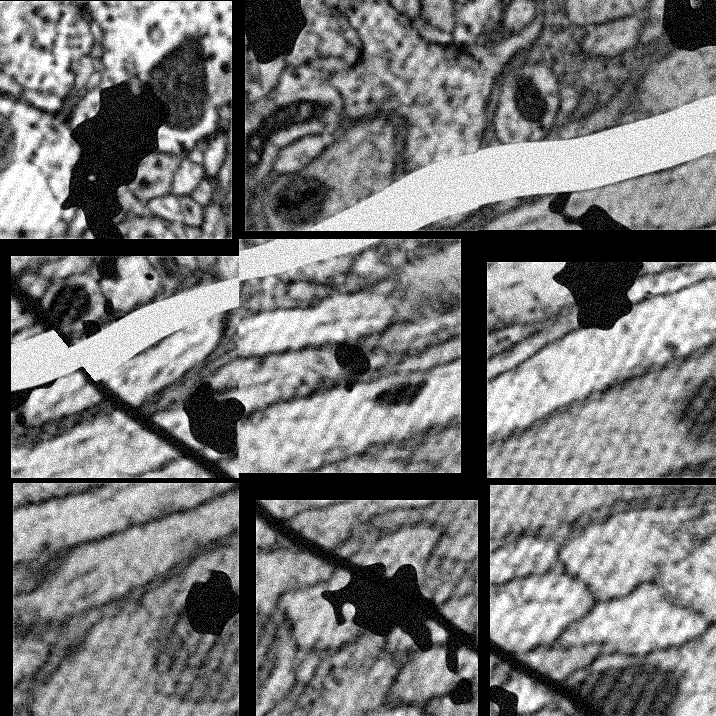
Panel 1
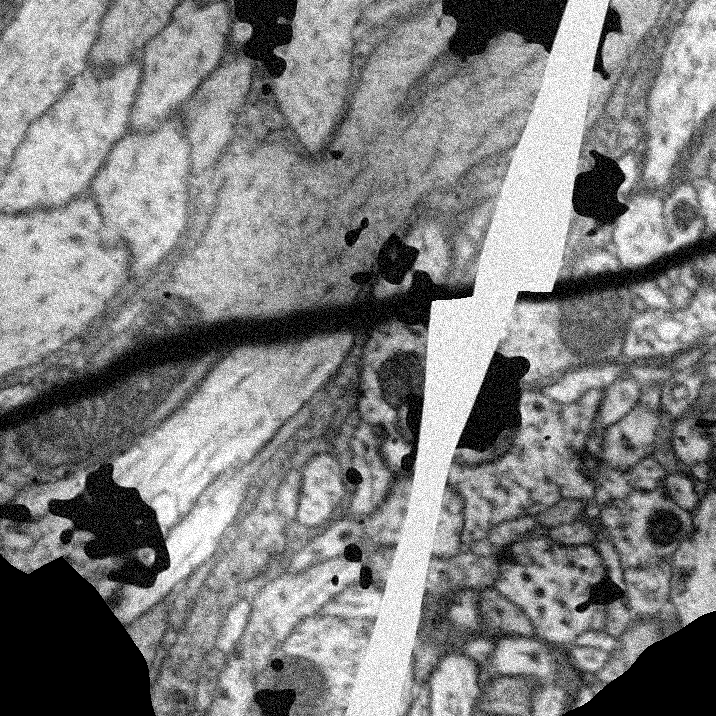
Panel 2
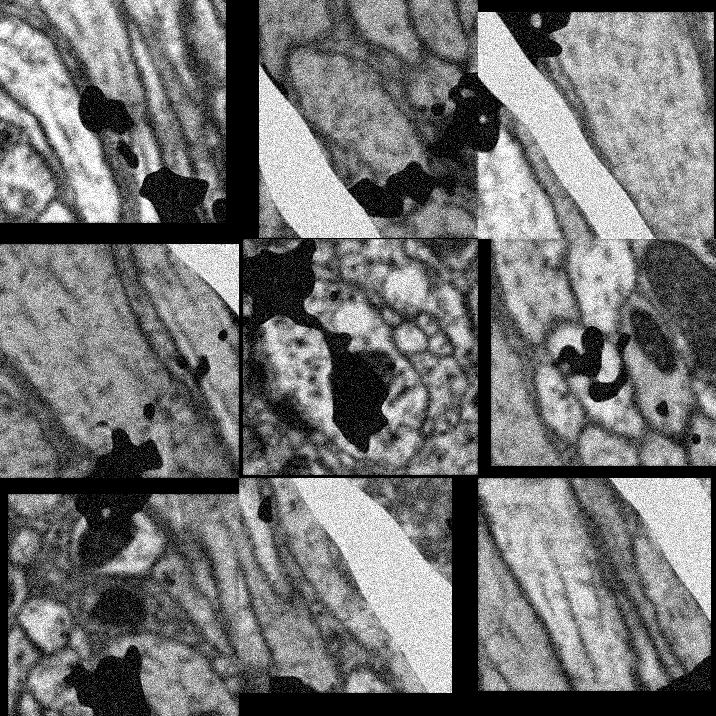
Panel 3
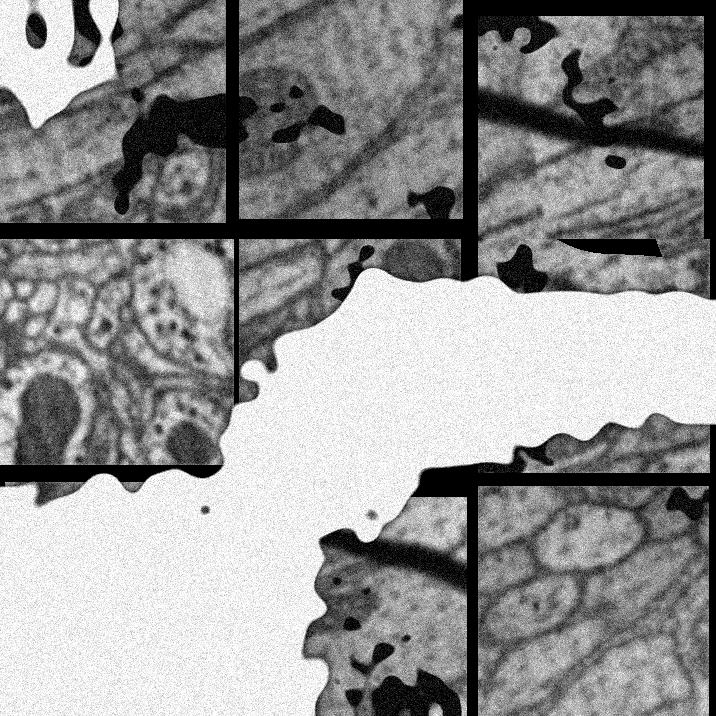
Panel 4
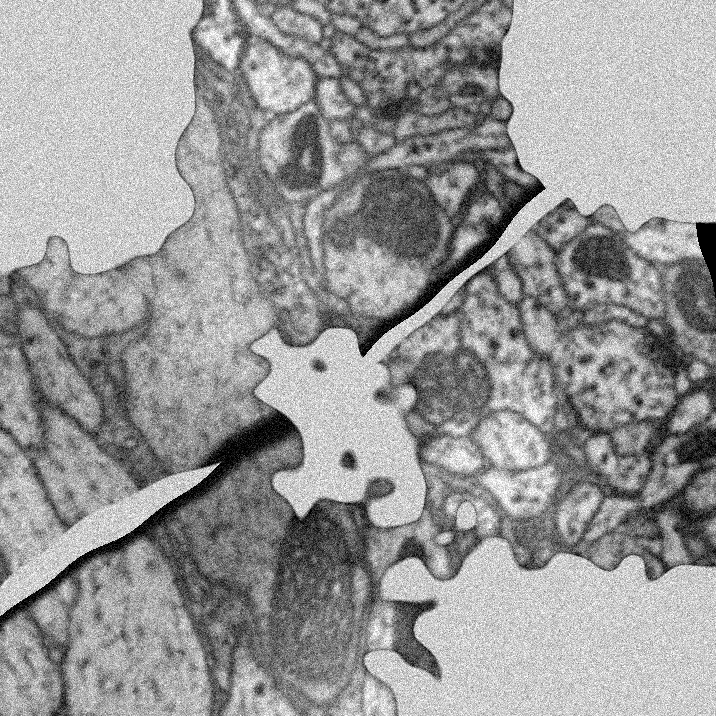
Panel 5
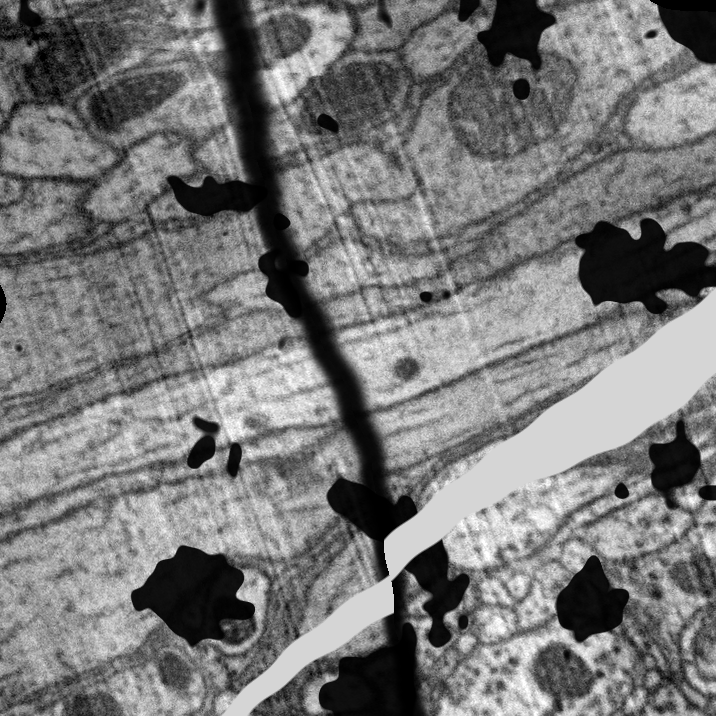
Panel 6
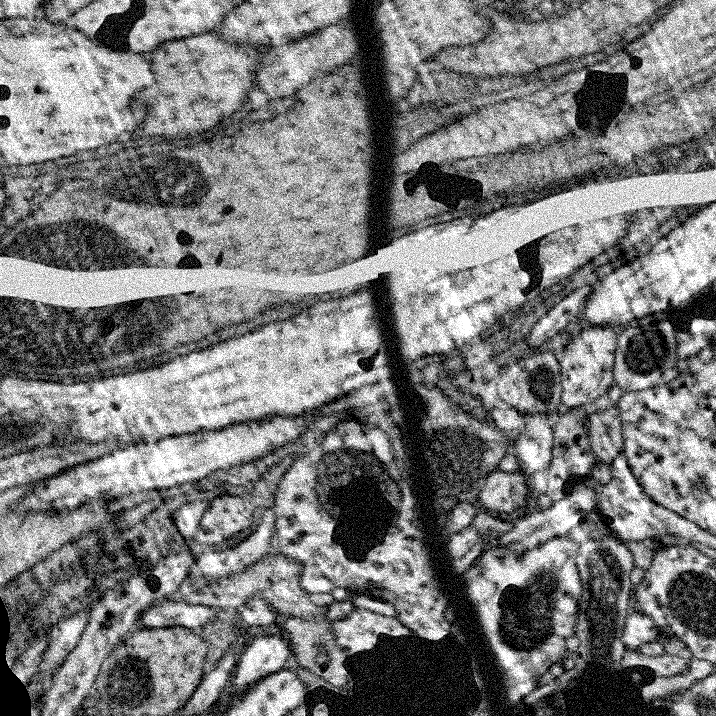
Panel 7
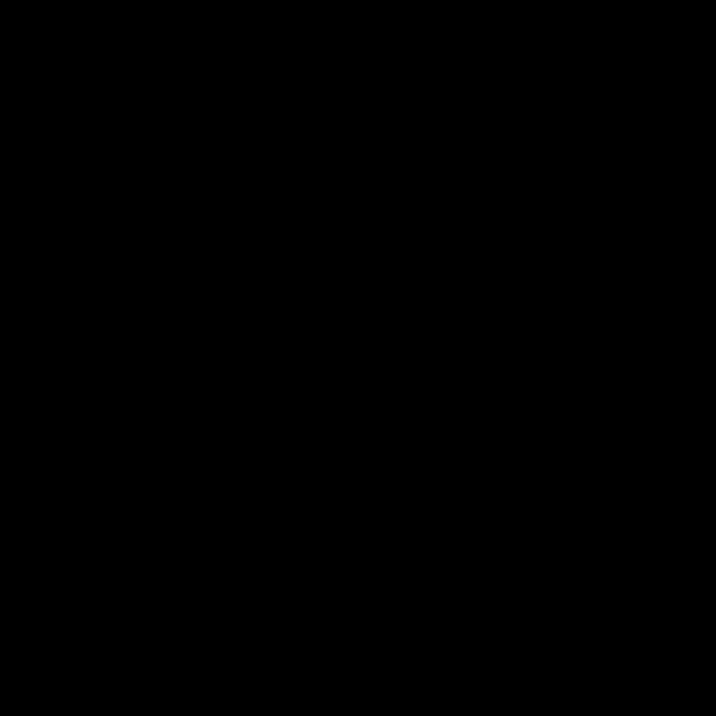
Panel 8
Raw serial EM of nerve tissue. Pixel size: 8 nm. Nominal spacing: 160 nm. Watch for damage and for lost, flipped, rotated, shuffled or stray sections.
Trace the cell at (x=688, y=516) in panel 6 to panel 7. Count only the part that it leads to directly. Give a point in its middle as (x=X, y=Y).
(x=586, y=370)

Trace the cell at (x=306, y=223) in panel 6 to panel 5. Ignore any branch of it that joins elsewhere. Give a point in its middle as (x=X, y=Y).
(x=93, y=295)

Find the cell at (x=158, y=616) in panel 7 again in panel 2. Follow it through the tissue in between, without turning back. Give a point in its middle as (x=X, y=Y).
(x=363, y=603)

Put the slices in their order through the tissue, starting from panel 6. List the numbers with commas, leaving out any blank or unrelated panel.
6, 3, 1, 4, 7, 2, 5

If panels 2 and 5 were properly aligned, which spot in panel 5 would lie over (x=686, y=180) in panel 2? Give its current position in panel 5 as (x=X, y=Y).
(x=263, y=8)

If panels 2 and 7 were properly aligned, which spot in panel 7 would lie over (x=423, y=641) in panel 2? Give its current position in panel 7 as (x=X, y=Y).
(x=219, y=650)

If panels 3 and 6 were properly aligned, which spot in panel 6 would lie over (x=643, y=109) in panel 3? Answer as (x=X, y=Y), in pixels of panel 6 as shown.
(x=98, y=315)

